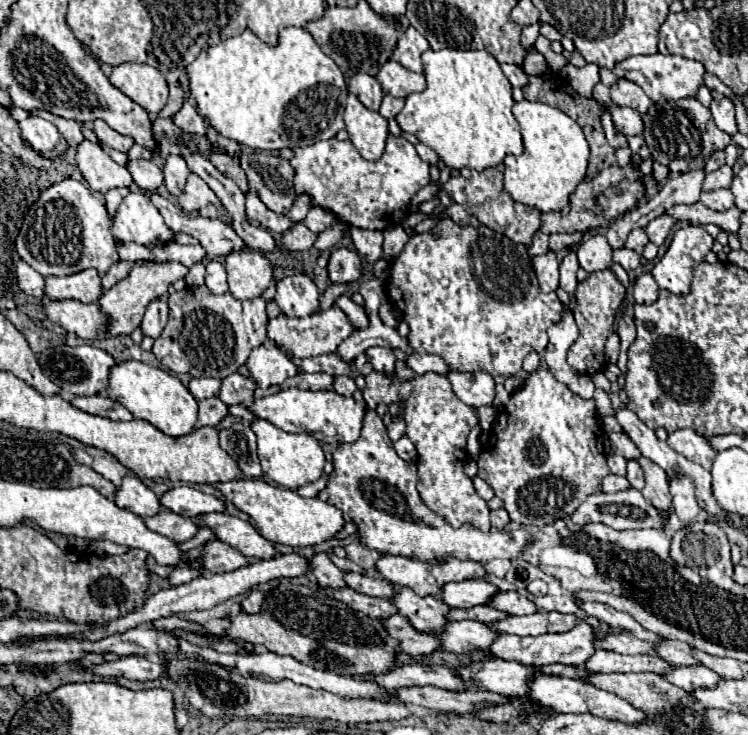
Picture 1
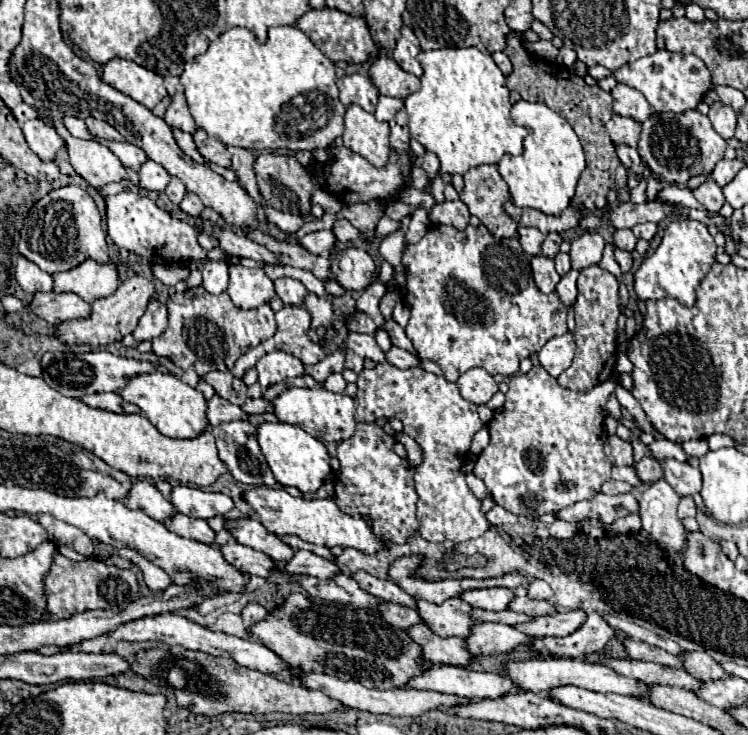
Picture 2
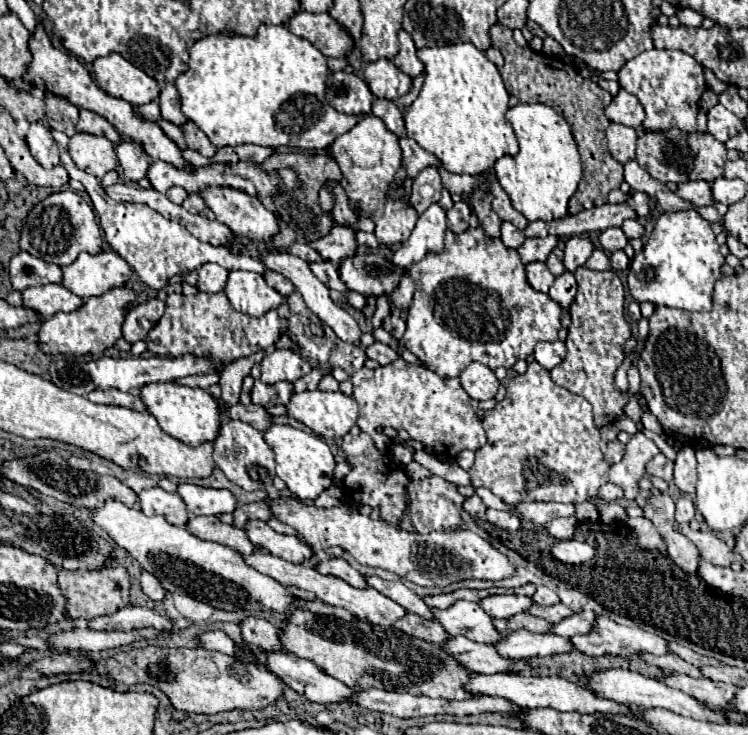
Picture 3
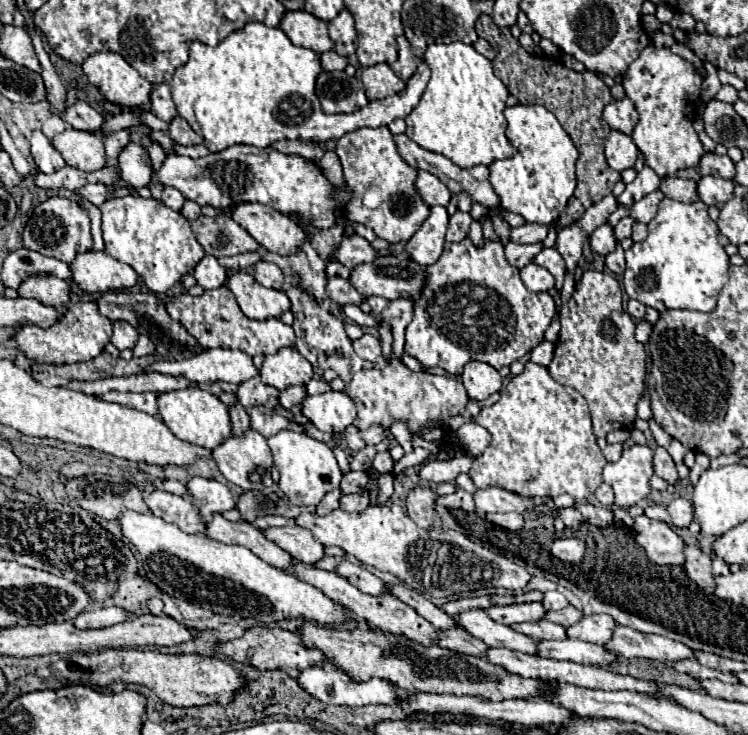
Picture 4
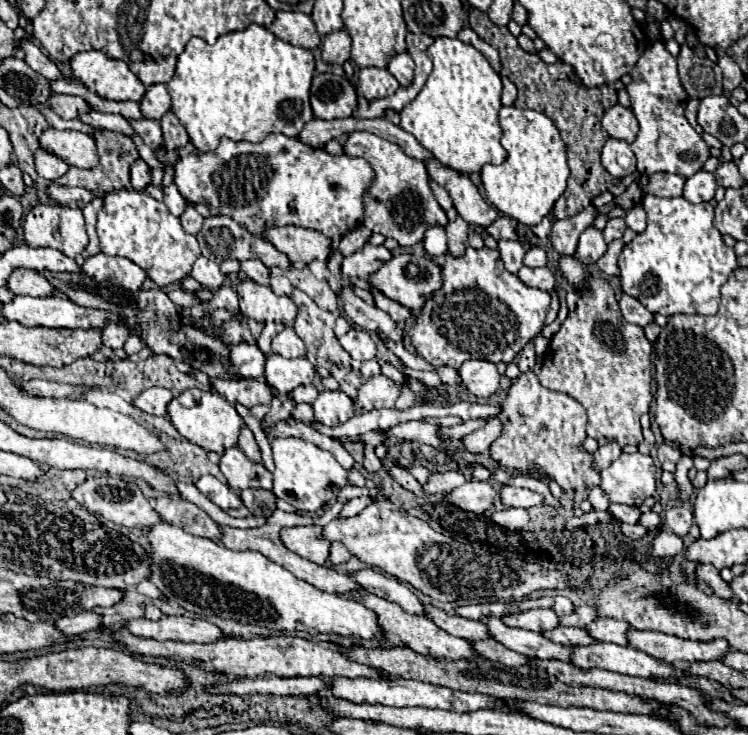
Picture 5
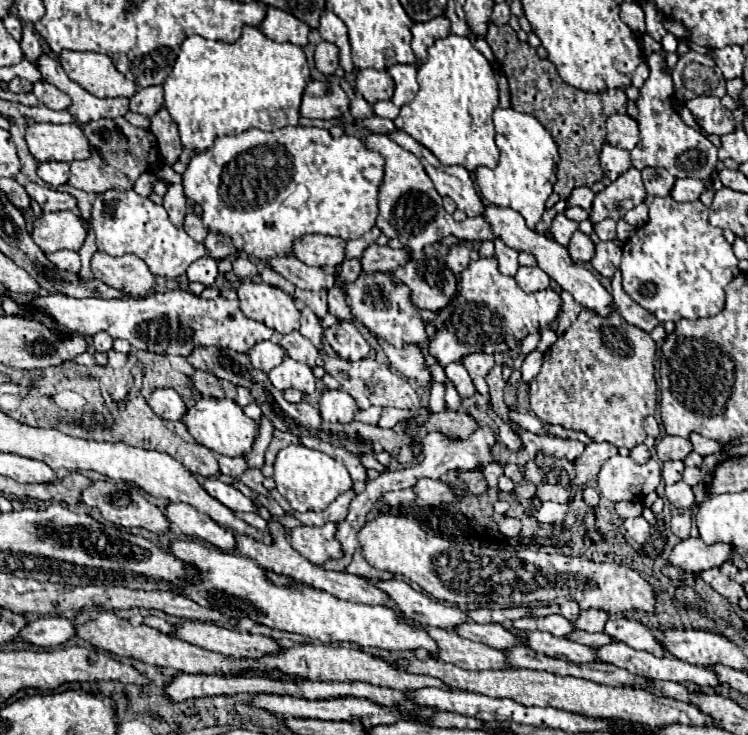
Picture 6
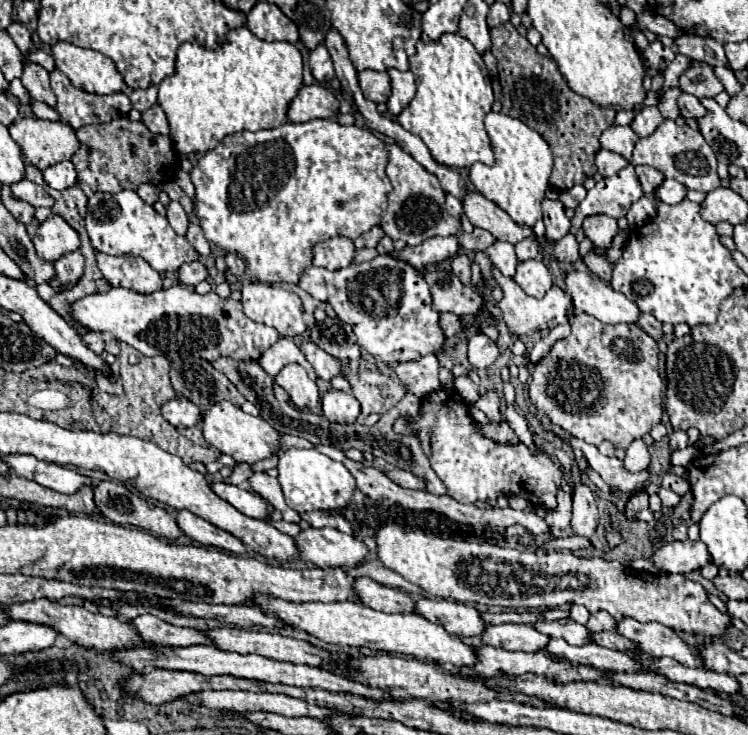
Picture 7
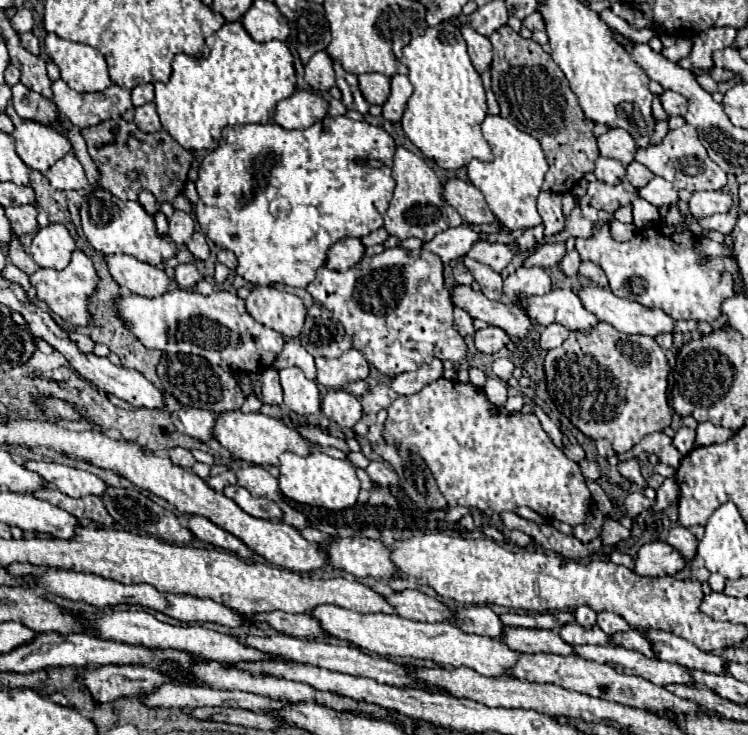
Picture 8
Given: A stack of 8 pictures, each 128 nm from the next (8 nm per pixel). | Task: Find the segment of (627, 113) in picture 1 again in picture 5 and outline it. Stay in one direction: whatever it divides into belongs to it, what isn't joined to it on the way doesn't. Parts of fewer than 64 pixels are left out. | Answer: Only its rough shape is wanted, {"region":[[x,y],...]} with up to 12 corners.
{"region":[[608,138],[602,166],[614,178],[636,170],[636,156],[628,142]]}

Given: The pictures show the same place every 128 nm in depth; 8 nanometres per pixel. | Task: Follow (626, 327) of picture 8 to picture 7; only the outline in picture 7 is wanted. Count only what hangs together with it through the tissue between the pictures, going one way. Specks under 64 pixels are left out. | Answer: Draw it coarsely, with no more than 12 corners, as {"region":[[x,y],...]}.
{"region":[[598,276],[564,284],[578,312],[604,324],[638,322],[638,306]]}

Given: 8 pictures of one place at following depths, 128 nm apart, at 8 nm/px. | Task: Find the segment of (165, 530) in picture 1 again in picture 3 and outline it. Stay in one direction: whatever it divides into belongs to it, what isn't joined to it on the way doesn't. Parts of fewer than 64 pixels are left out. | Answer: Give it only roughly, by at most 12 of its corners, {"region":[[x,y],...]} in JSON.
{"region":[[190,516],[186,530],[240,554],[254,552],[244,530],[216,516]]}

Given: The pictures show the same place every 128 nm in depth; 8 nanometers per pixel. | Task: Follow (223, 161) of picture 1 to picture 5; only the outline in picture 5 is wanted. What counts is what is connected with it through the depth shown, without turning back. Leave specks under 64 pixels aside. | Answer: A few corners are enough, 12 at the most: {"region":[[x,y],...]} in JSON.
{"region":[[174,112],[160,120],[164,148],[180,148],[190,136]]}

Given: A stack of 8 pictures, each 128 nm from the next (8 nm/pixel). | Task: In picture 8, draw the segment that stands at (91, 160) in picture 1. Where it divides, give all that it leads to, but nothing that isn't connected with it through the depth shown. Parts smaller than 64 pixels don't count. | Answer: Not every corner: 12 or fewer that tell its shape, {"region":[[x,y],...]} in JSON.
{"region":[[40,122],[12,132],[22,162],[46,172],[72,152],[70,140]]}

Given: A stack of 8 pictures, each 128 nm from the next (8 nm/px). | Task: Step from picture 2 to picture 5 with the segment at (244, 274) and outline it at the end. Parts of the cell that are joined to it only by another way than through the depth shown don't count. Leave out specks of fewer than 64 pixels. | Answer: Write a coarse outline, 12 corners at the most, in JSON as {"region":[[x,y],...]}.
{"region":[[242,280],[240,310],[252,320],[292,324],[296,304]]}

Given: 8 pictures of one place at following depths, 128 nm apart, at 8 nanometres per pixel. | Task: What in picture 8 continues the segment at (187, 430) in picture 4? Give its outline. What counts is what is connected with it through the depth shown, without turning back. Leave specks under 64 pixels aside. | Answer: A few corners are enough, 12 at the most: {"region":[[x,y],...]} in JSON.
{"region":[[222,412],[212,436],[238,460],[278,466],[310,452],[272,416]]}

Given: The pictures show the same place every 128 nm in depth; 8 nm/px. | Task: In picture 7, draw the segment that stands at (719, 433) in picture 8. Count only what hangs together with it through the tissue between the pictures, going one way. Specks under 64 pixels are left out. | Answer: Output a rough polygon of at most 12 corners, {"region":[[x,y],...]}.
{"region":[[694,446],[684,452],[670,454],[670,466],[688,468],[692,462]]}

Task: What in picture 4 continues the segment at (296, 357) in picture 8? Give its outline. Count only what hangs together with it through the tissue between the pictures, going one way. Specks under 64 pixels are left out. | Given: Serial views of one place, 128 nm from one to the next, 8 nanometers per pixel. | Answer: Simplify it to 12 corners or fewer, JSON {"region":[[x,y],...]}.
{"region":[[206,348],[156,360],[142,374],[240,384],[258,374],[244,352]]}

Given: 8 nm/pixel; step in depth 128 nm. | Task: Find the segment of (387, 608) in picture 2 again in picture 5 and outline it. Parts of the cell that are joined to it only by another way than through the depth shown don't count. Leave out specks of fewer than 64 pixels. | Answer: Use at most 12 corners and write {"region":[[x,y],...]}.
{"region":[[492,638],[472,640],[476,654],[506,666],[528,664],[528,656]]}

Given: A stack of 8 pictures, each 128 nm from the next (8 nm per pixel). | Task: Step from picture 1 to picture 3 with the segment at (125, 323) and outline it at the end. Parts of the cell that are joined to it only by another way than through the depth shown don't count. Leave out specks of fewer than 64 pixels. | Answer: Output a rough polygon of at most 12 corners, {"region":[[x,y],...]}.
{"region":[[118,286],[42,322],[48,354],[102,354],[136,290]]}

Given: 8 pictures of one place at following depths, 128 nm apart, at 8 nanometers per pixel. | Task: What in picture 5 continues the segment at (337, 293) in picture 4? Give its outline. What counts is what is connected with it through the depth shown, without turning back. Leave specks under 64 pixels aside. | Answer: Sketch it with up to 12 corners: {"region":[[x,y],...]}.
{"region":[[350,286],[340,290],[342,310],[356,326],[402,338],[396,322],[358,298]]}

